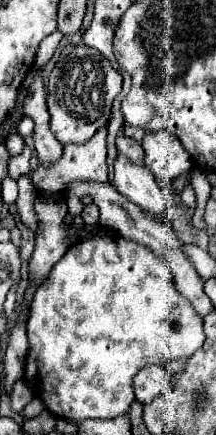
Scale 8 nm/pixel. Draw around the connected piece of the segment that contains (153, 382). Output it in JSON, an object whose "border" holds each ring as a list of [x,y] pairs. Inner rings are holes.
{"border":[[[149,366],[147,370],[141,370],[141,374],[137,374],[137,378],[133,380],[135,398],[141,404],[149,404],[163,392],[171,390],[173,384],[175,384],[175,380],[165,370],[165,366]]]}

